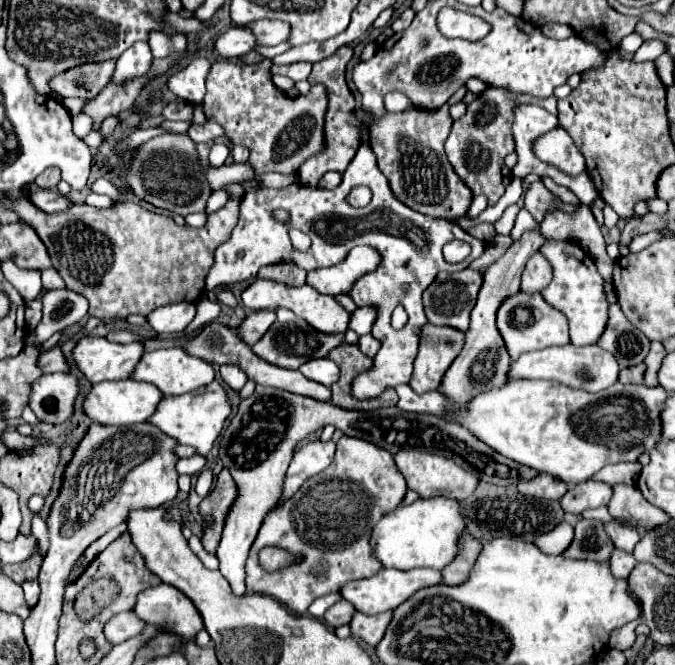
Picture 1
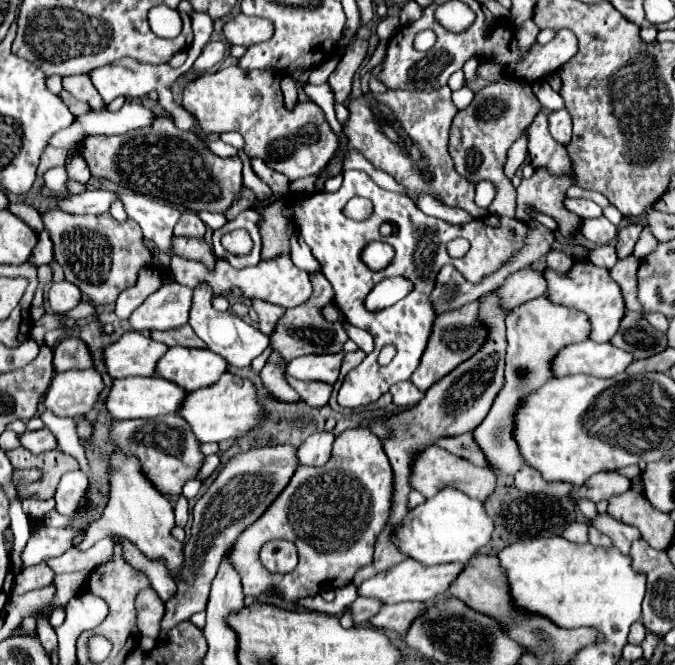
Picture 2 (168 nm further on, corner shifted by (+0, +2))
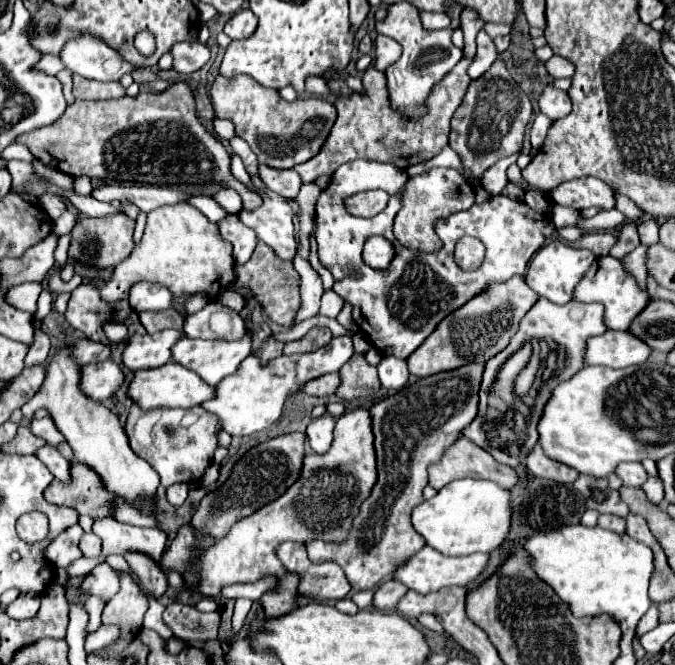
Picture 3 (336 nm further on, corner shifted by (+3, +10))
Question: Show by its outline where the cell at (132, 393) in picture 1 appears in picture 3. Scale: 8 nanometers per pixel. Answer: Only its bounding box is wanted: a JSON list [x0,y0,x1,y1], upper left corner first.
[127,362,215,410]

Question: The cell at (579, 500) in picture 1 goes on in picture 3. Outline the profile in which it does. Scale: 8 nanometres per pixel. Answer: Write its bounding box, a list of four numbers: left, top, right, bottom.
[615,462,647,486]

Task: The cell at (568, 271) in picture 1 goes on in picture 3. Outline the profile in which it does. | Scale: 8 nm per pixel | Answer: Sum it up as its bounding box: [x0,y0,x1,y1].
[573,256,649,330]

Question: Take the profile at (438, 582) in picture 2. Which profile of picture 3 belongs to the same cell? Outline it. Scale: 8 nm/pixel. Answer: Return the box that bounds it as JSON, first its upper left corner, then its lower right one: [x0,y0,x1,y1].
[391,548,487,594]

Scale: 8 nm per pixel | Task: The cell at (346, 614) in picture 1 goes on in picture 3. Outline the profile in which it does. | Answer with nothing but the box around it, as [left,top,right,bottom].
[373,580,407,610]

